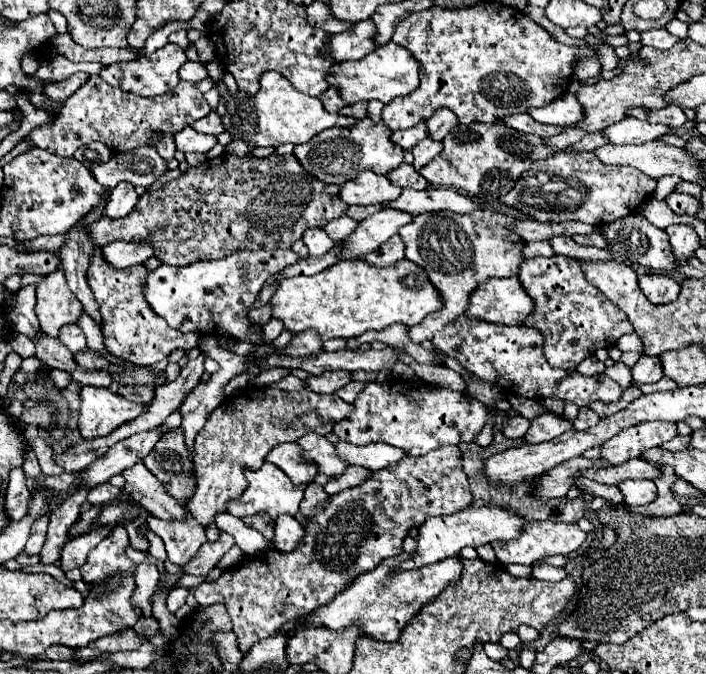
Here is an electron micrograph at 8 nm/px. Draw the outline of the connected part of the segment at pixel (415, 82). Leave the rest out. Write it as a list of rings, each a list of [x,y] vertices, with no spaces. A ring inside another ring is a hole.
[[[387,42],[383,46],[377,46],[371,54],[367,54],[361,60],[355,62],[339,62],[337,66],[331,68],[327,74],[327,84],[339,92],[339,96],[351,106],[359,100],[379,100],[383,104],[391,102],[397,96],[409,94],[419,86],[419,62],[403,50],[403,46],[395,42]]]

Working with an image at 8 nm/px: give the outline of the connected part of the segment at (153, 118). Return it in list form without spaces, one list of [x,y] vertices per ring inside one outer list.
[[[91,76],[87,84],[83,84],[71,98],[67,98],[67,102],[63,102],[55,122],[37,126],[25,140],[37,148],[43,148],[59,156],[73,156],[73,152],[79,146],[85,146],[93,140],[107,144],[107,148],[111,148],[113,152],[129,152],[133,148],[147,144],[147,138],[151,138],[151,130],[163,130],[163,142],[159,142],[157,150],[161,158],[169,162],[171,158],[175,158],[173,136],[191,122],[207,116],[209,112],[211,106],[197,90],[197,86],[191,82],[181,80],[175,90],[169,90],[163,96],[141,98],[109,86],[99,76]]]

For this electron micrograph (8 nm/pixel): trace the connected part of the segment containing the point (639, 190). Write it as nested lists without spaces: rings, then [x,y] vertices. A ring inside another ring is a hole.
[[[555,152],[545,160],[537,160],[521,178],[515,188],[501,198],[501,204],[517,208],[537,222],[567,222],[579,220],[585,224],[607,224],[635,212],[641,200],[649,198],[655,190],[655,180],[631,166],[607,166],[595,158],[593,152],[567,154]]]

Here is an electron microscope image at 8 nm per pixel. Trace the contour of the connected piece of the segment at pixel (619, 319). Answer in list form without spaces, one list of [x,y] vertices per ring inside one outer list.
[[[555,254],[551,258],[523,260],[517,278],[535,302],[535,308],[523,320],[523,326],[539,330],[543,336],[543,354],[555,368],[575,370],[579,362],[593,356],[595,350],[609,348],[619,336],[633,332],[627,314],[583,278],[581,266],[573,258]]]

